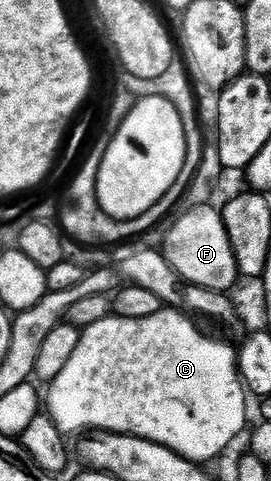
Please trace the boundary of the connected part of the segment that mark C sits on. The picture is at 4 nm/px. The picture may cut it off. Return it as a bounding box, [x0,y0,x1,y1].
[47,310,245,462]

